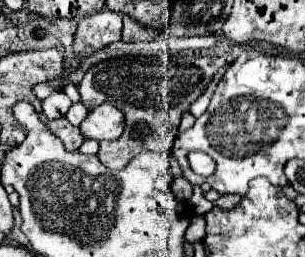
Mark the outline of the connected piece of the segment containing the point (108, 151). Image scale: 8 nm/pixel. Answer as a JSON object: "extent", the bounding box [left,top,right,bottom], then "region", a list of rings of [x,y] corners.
{"extent":[80,55,224,169],"region":[[[164,55],[164,57],[116,57],[106,59],[96,65],[92,65],[80,83],[80,93],[84,99],[84,105],[88,109],[94,109],[102,103],[112,103],[124,113],[124,133],[118,141],[100,142],[98,157],[100,161],[110,169],[124,169],[132,157],[136,157],[142,151],[158,151],[168,153],[174,147],[174,139],[178,135],[178,125],[182,113],[200,97],[200,91],[208,87],[212,75],[224,65],[222,57],[176,57],[176,55]]]}

